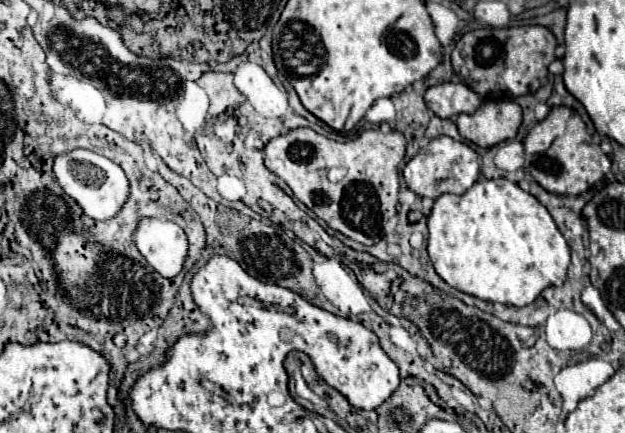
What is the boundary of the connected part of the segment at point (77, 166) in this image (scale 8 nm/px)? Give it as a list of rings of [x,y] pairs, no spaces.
[[[74,149],[74,151],[68,151],[68,153],[56,155],[52,171],[54,171],[54,177],[58,179],[58,185],[92,219],[106,221],[106,219],[114,217],[128,199],[128,179],[124,175],[124,171],[116,163],[106,159],[104,155],[92,153],[88,149]]]

